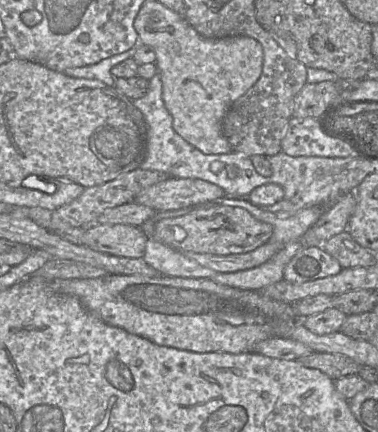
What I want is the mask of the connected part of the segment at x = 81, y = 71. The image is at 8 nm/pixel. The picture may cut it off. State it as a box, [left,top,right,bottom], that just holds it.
[64,42,140,87]

